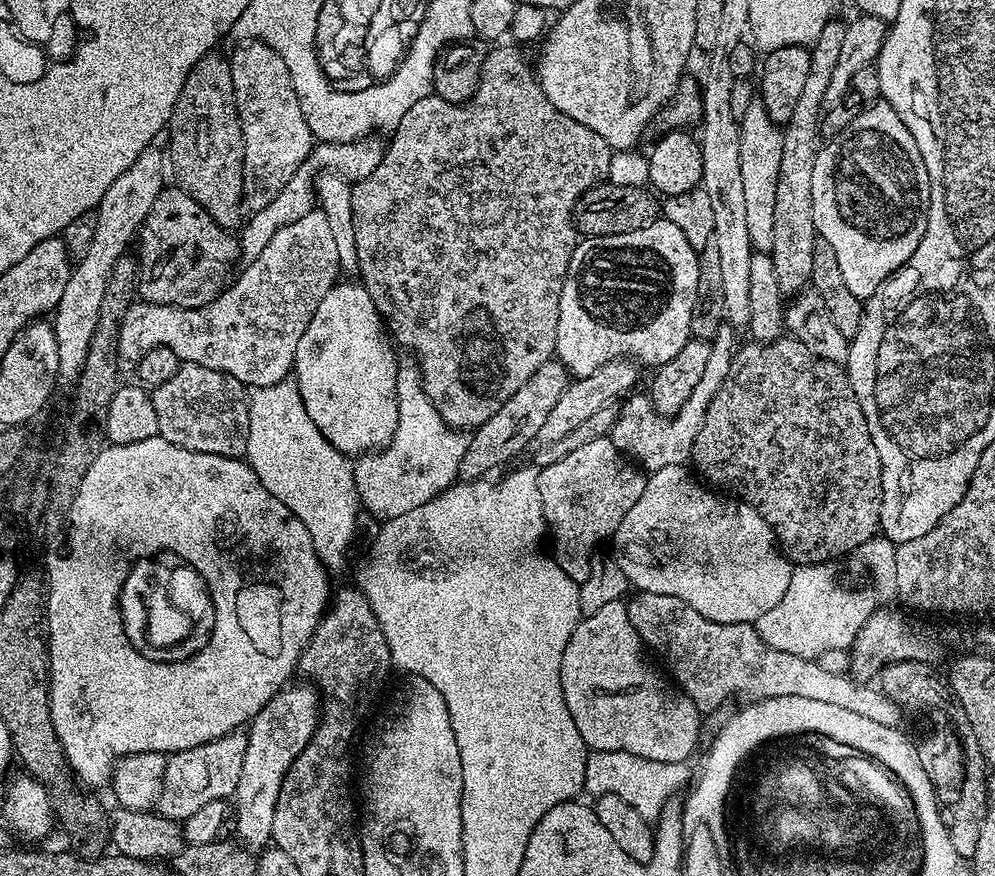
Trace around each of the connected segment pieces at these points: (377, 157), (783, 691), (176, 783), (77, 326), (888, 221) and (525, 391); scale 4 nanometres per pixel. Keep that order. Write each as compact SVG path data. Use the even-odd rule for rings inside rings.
M376 136L365 137L363 140L356 140L350 143L326 143L324 141L315 143L312 152L307 156L302 166L294 172L293 177L283 186L279 194L273 198L266 206L257 209L254 215L243 223L239 231L241 261L248 263L258 258L262 254L263 248L274 238L278 230L304 218L306 214L312 212L317 205L316 177L323 171L336 169L340 175L355 182L366 178L380 163L384 156L385 145Z
M637 591L635 595L627 601L627 605L630 622L634 622L634 630L638 630L640 641L644 643L645 649L652 651L653 648L668 663L667 671L671 679L691 697L701 713L708 714L715 708L722 707L727 700L734 699L736 692L745 692L752 696L748 698L793 696L810 698L814 702L830 702L830 706L842 706L842 710L854 710L854 714L863 714L874 722L882 722L882 726L901 727L900 719L906 716L905 709L886 698L886 694L871 683L861 682L848 674L830 674L820 665L819 659L808 659L776 650L762 640L753 625L710 622L710 618L702 618L702 614L694 610L694 606L686 606L682 598L642 591Z
M243 731L228 732L205 744L171 753L166 760L165 776L154 803L157 813L171 820L183 822L195 814L206 802L225 800L235 793L238 778L242 778L242 762L246 759L247 735Z
M149 146L142 154L138 154L138 158L134 158L134 166L130 166L130 170L125 170L123 174L118 174L118 178L114 178L110 190L106 190L106 194L102 194L102 202L94 209L96 225L94 226L94 239L90 241L90 250L86 250L86 254L81 260L75 261L70 278L62 290L62 298L54 309L54 315L50 320L58 342L58 368L64 368L64 356L83 356L84 359L86 358L90 340L94 335L96 325L98 325L102 297L105 296L106 284L110 279L114 262L117 262L118 258L122 258L124 253L129 251L128 243L131 240L133 243L137 239L146 214L150 214L150 206L154 206L154 198L158 198L158 194L166 186L164 168L166 172L165 153L161 149L159 152L156 146Z
M878 102L862 110L846 130L831 137L821 147L814 162L813 193L816 235L830 242L846 287L861 302L873 296L878 286L882 286L882 282L889 280L911 258L914 250L918 250L918 242L922 242L922 234L926 234L930 202L926 162L922 154L918 154L914 134L906 130L902 118L898 118L889 104Z
M553 358L538 366L538 370L534 370L534 374L526 378L526 383L514 394L510 394L506 402L502 402L502 410L486 418L486 422L482 422L482 426L478 426L467 437L460 463L459 479L466 481L487 477L491 473L488 472L491 468L514 459L528 443L531 445L538 430L542 430L542 422L546 422L550 409L558 402L558 398L562 398L562 390L566 390L569 382L570 373L559 360Z

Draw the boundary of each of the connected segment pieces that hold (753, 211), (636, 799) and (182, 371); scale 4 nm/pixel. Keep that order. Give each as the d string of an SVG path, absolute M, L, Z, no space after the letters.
M754 98L750 106L746 106L746 114L742 114L738 119L738 155L742 165L742 187L746 201L746 230L750 230L750 242L755 251L771 253L774 242L774 202L778 198L784 133L781 125L775 124L770 114L766 114L766 106L759 98Z
M589 751L586 762L584 792L595 798L614 794L625 800L642 818L656 822L660 818L664 805L673 799L680 788L680 776L677 765L666 762L650 762L650 758L638 758L638 754L629 752L593 752Z
M181 363L172 378L151 389L154 411L158 416L159 436L166 442L174 442L174 446L182 446L186 450L218 454L219 456L243 457L248 451L248 435L250 434L250 414L248 413L249 389L238 378L225 372L210 370L210 366Z

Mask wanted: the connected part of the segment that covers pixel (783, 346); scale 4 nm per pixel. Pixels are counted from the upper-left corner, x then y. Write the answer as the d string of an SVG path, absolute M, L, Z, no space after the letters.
M788 334L781 336L779 340L771 340L765 344L747 343L741 343L737 347L732 357L730 374L726 378L726 382L722 382L718 394L714 394L714 398L706 410L706 422L702 422L702 430L698 430L698 438L694 438L690 460L691 463L696 463L695 471L701 477L708 476L707 483L709 485L728 494L735 493L749 508L762 514L762 518L776 536L776 543L779 544L780 551L788 557L793 565L828 564L834 561L832 559L835 556L840 556L843 552L855 553L863 543L877 535L880 526L882 462L878 458L878 446L874 446L870 426L862 414L862 406L854 394L854 386L850 386L847 371L841 365L826 362L826 358L818 358L818 354L814 354L814 350L802 346L802 342L792 339Z

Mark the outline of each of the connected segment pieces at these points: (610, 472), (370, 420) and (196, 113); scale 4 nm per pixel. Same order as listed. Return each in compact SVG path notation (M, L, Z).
M608 436L594 438L594 442L586 442L586 446L578 446L571 454L566 454L558 462L540 468L538 478L538 494L542 494L542 510L544 511L545 525L550 529L550 536L556 539L556 552L554 559L557 566L575 582L586 582L590 574L590 561L597 555L600 543L607 541L616 528L630 514L630 506L642 498L642 490L646 476L643 471L629 457L614 446Z
M338 282L318 302L302 342L298 342L294 365L294 383L302 394L302 402L320 433L348 458L359 458L381 448L387 448L398 426L398 370L397 349L386 331L384 317L374 306L363 283Z
M217 54L203 56L190 70L186 82L182 86L182 94L178 102L174 102L172 117L168 120L166 137L168 136L168 148L166 156L170 161L170 168L176 171L175 183L184 191L191 194L198 203L205 208L218 222L218 226L229 230L241 227L240 203L245 203L244 194L244 139L242 138L242 126L236 109L234 98L234 78L232 77L232 61L224 60Z

